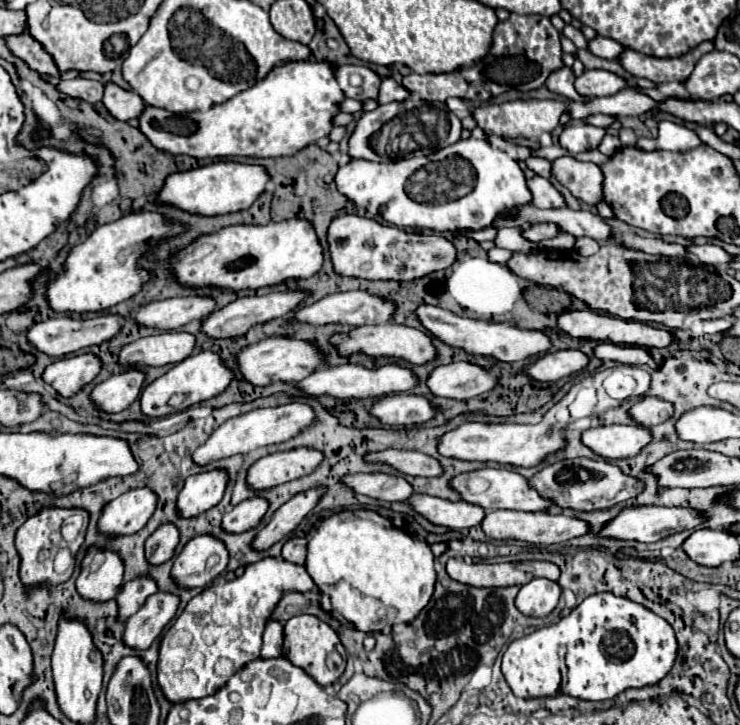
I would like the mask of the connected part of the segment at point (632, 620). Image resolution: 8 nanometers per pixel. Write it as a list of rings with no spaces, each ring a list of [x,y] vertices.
[[[596,593],[558,623],[514,639],[502,657],[502,673],[514,695],[522,699],[564,693],[602,701],[630,687],[658,683],[672,669],[676,649],[676,637],[666,619],[626,597]]]

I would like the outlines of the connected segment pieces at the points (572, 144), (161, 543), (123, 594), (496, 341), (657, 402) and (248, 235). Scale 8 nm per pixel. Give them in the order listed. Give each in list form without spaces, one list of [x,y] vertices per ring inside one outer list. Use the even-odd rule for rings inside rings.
[[[574,123],[560,133],[560,145],[566,147],[572,155],[576,155],[588,149],[596,149],[604,135],[606,129],[602,127],[594,127],[588,123]]]
[[[174,523],[160,525],[148,539],[146,539],[146,559],[152,565],[160,565],[168,559],[172,559],[174,549],[180,541],[180,531]]]
[[[134,577],[132,581],[122,585],[122,591],[118,593],[118,607],[122,611],[122,619],[128,619],[130,615],[134,615],[142,603],[158,591],[158,585],[152,577]]]
[[[420,305],[416,313],[418,313],[420,321],[424,323],[424,327],[434,337],[442,339],[444,343],[448,343],[452,347],[466,349],[468,353],[474,353],[474,355],[490,355],[490,357],[496,357],[498,361],[514,363],[514,361],[524,361],[528,357],[546,353],[552,347],[550,335],[546,331],[540,331],[540,329],[520,329],[512,323],[494,323],[494,321],[484,321],[484,319],[468,319],[468,317],[460,317],[452,311],[434,307],[434,305]]]
[[[642,397],[642,401],[638,401],[632,409],[630,415],[634,417],[636,423],[644,425],[644,427],[654,427],[658,423],[664,423],[666,419],[670,419],[674,415],[674,405],[666,403],[664,399],[658,397]]]
[[[308,219],[270,221],[268,225],[234,225],[204,235],[172,259],[172,269],[182,285],[222,287],[228,291],[258,289],[286,279],[308,279],[320,271],[324,249]]]

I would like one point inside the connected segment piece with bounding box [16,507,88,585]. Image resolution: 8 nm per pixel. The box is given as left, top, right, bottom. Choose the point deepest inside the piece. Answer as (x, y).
(35, 539)

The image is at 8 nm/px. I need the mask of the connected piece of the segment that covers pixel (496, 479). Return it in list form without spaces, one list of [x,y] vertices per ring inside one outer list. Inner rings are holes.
[[[504,467],[498,469],[480,469],[480,471],[472,471],[472,473],[464,473],[452,479],[452,487],[462,495],[464,501],[468,503],[476,503],[480,507],[484,507],[486,511],[496,511],[496,509],[514,509],[514,511],[546,511],[550,507],[554,507],[552,499],[542,497],[530,483],[526,477],[522,477],[516,471],[508,471]]]

